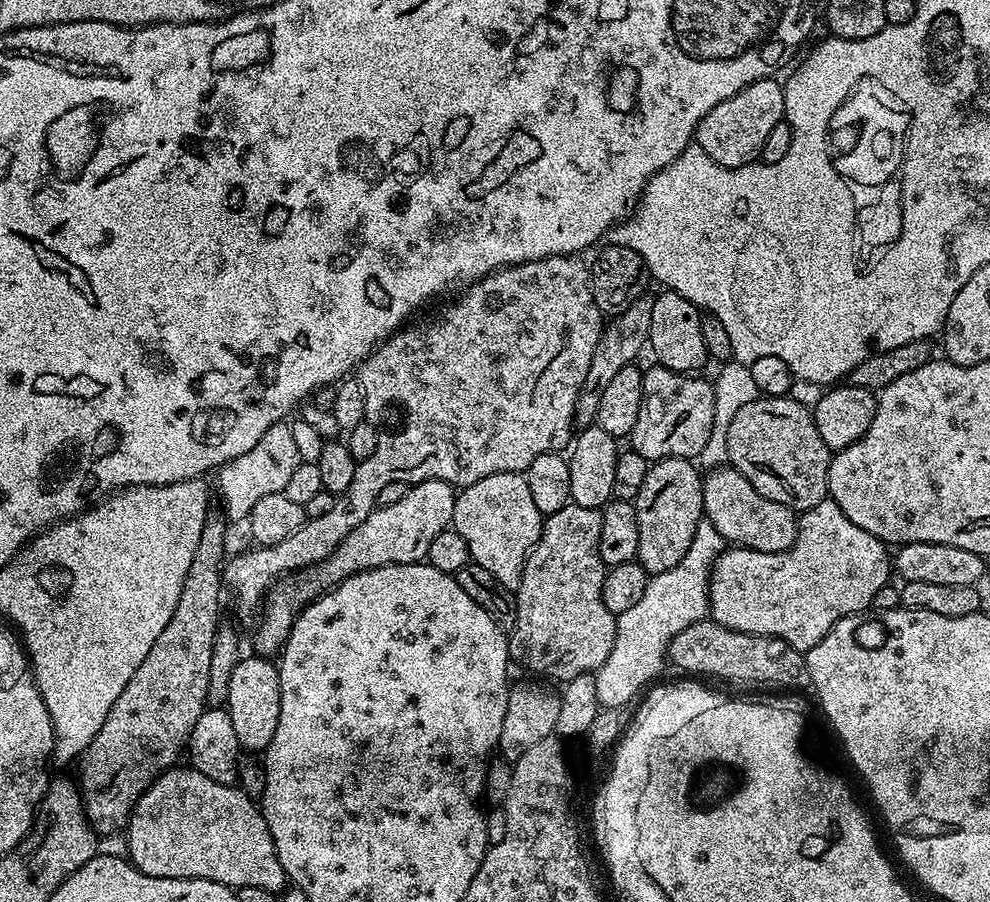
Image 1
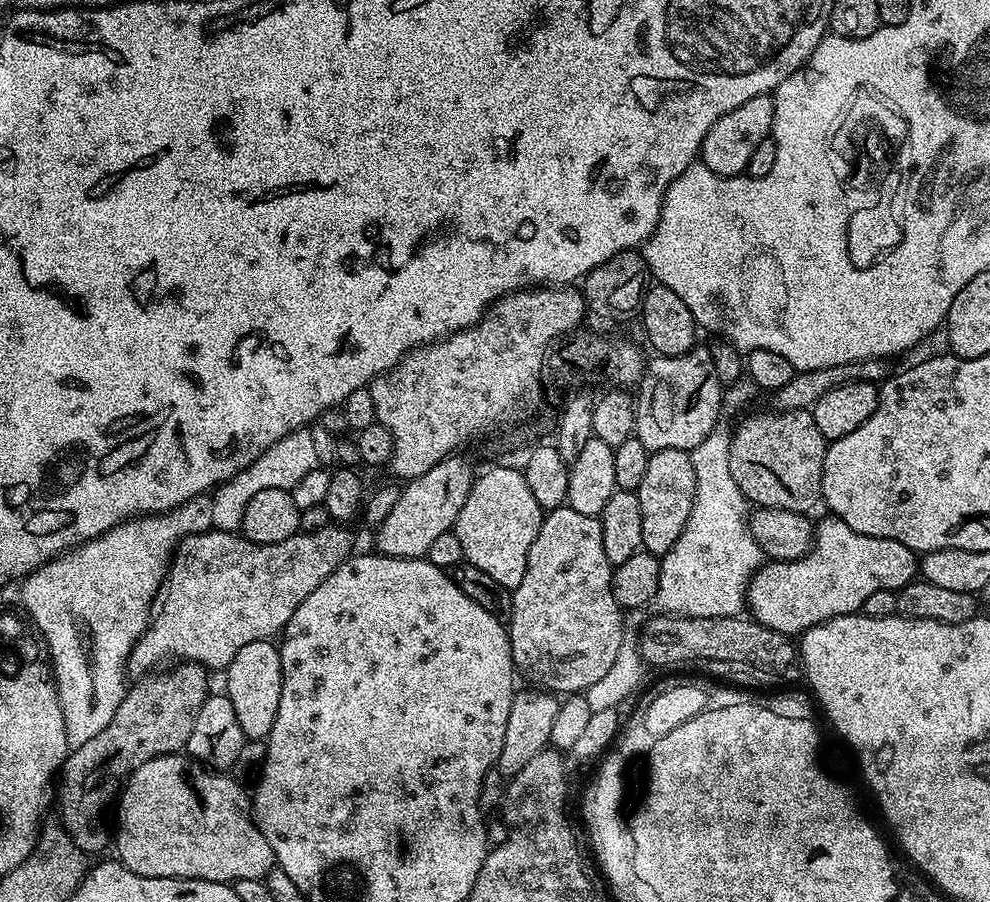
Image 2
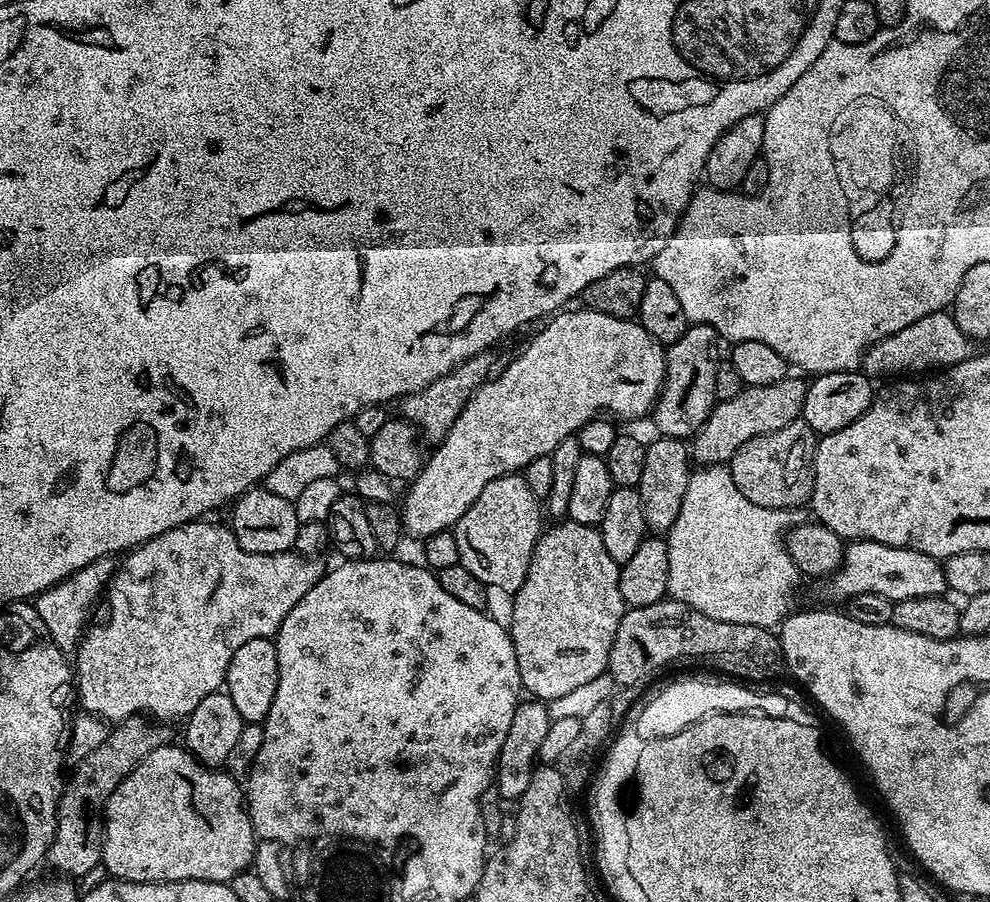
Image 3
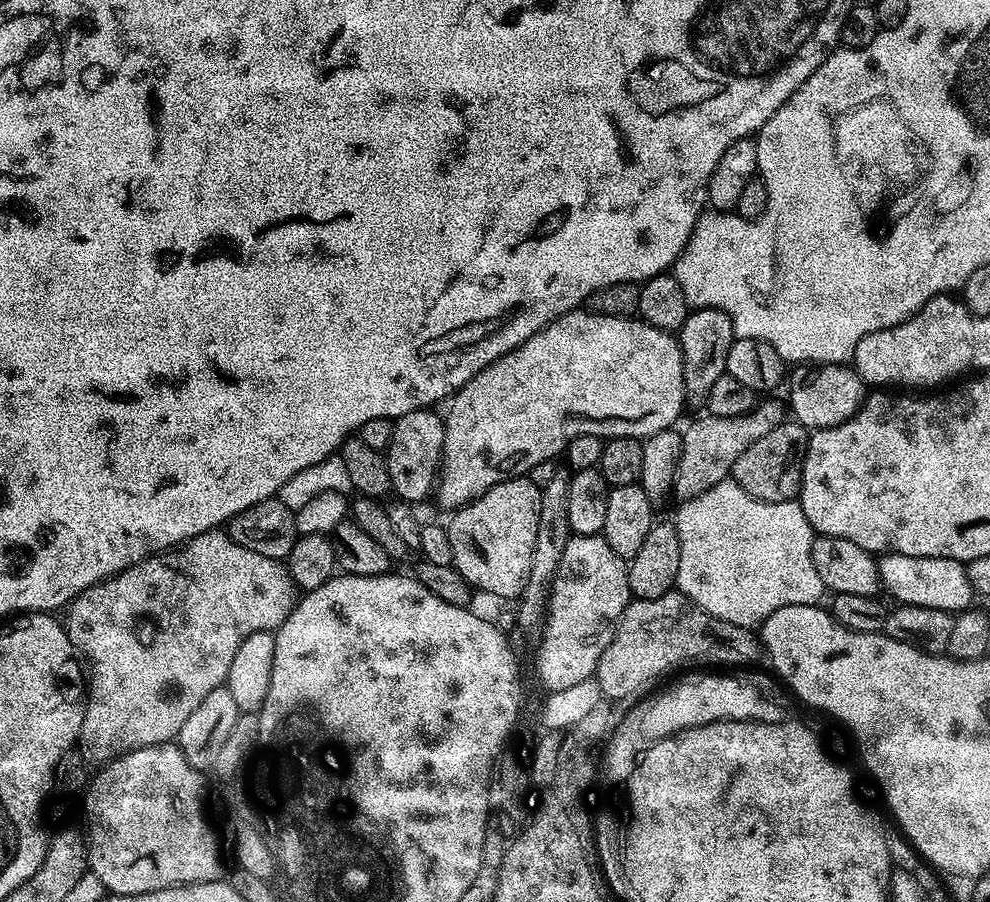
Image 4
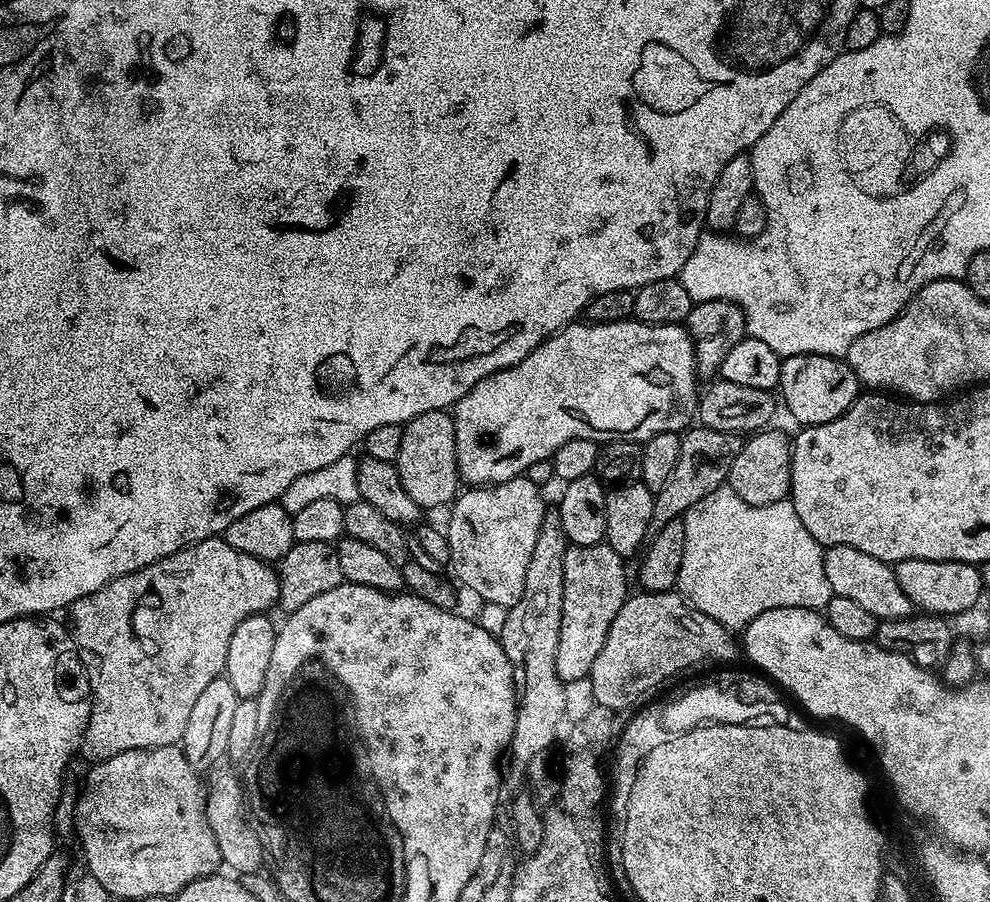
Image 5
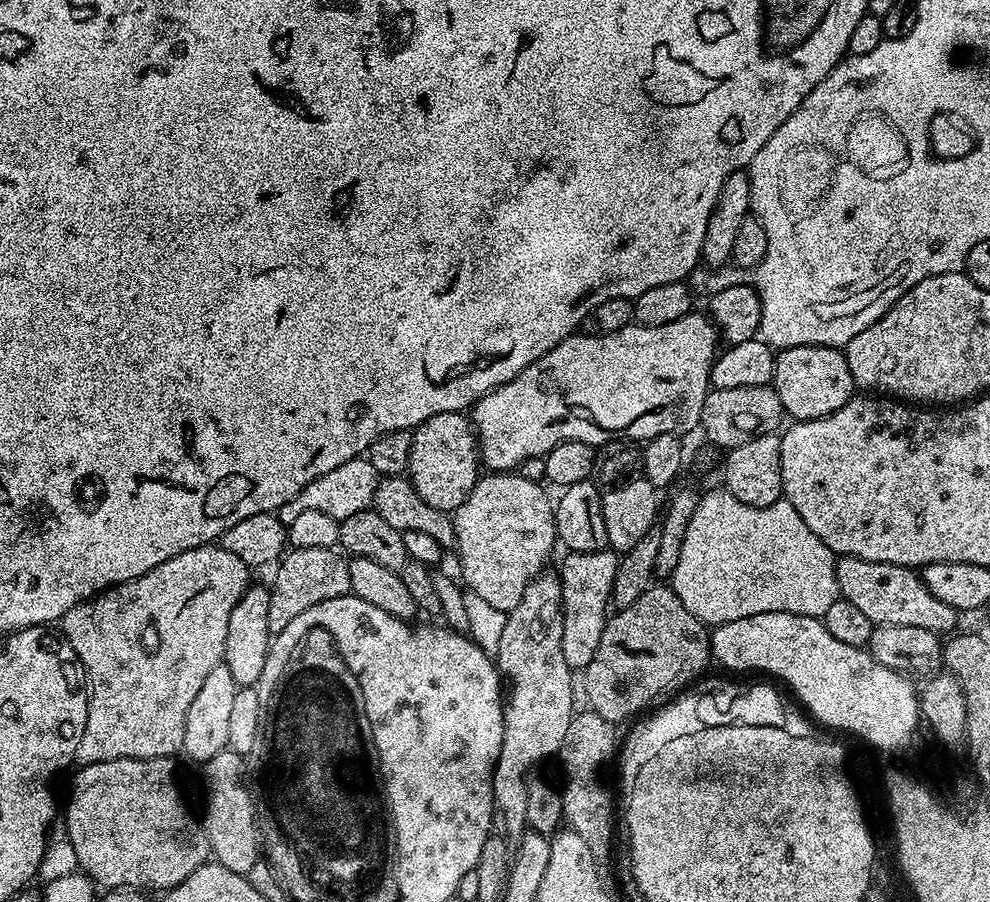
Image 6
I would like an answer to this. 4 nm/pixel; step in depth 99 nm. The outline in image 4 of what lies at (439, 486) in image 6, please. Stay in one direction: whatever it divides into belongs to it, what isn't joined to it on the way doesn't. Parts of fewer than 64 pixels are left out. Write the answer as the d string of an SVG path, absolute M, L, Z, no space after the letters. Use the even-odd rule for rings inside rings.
M432 408L410 410L395 417L390 442L383 453L391 491L404 500L424 500L433 495L444 458L444 416Z

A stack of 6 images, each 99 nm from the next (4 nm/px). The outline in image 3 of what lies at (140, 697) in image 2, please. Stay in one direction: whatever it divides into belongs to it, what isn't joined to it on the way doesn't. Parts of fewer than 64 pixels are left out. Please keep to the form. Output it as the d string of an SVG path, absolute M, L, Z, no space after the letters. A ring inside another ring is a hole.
M131 716L128 720L123 720L115 725L116 728L107 733L105 741L96 744L91 749L92 753L77 766L72 772L72 777L67 777L66 783L63 785L60 801L56 807L56 829L54 830L54 838L52 845L48 847L47 863L52 863L57 868L57 873L63 874L68 878L81 878L88 870L93 869L102 863L104 858L104 825L101 823L102 813L108 805L110 794L114 794L114 790L119 786L127 776L132 773L142 762L142 758L146 758L146 754L150 754L154 750L158 750L163 744L169 743L167 727L153 726L151 723L145 722L145 719L139 716Z

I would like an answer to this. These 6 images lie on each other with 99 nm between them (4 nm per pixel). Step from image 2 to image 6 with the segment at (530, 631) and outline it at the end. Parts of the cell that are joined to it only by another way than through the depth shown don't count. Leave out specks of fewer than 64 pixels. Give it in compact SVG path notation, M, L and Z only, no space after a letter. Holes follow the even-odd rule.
M601 550L568 552L565 557L558 567L564 599L562 658L566 658L569 668L583 670L590 658L594 658L594 650L598 650L598 642L602 642L602 630L608 625L618 556L611 550Z

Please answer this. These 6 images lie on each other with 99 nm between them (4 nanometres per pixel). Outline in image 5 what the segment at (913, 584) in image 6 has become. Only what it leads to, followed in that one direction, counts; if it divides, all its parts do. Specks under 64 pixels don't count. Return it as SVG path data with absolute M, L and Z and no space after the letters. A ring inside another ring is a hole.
M830 544L824 548L824 565L826 566L826 582L830 582L832 595L850 598L858 602L864 609L870 610L877 621L901 620L913 615L914 605L910 598L898 586L895 567L884 560L873 558L862 550L854 550L854 546Z

